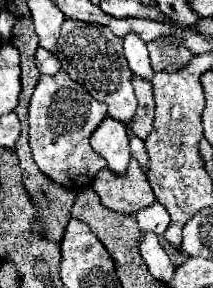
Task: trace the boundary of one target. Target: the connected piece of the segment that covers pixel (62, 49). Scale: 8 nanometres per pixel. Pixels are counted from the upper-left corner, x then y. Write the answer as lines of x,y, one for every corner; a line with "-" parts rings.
67,18
61,26
57,58
63,64
63,70
71,76
71,80
85,86
95,100
107,104
107,114
111,118
129,124
129,120
135,116
137,100
135,100
133,86
131,86
133,72
125,64
125,56
121,52
121,42
123,40
105,26

